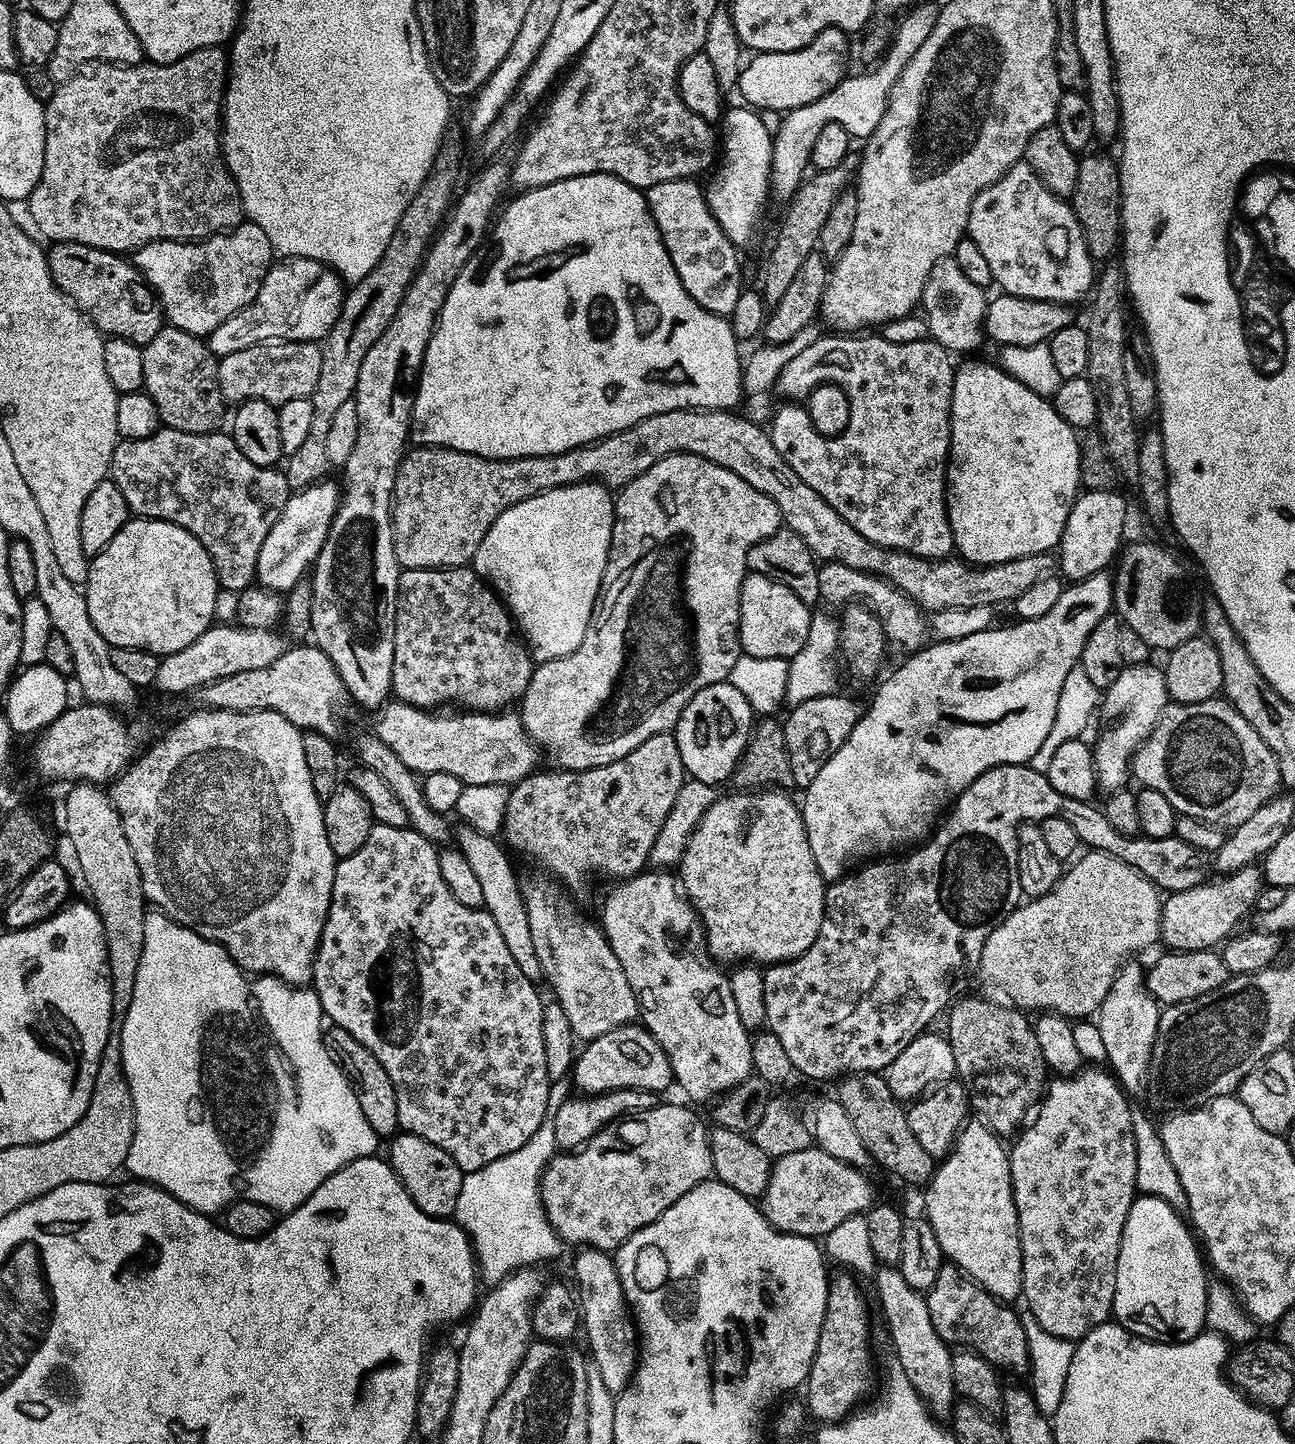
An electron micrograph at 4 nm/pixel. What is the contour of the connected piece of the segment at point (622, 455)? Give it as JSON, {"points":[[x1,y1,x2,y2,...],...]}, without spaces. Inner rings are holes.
{"points":[[643,427,631,428,629,432,601,440,599,444,587,448,575,448,562,456,530,456,501,462,496,458,457,452,454,456,440,456,440,460,432,464,428,456,424,456,424,460,416,460,409,455,399,467,392,506,393,534,400,567,422,572,465,565,474,548,487,538,492,523,507,508,513,508,515,504,526,502,551,488,589,482,603,482,608,486,628,484,654,467,658,459,654,451,642,449,648,444,644,431],[456,488,476,488,480,497,471,500,464,496,456,500]]}

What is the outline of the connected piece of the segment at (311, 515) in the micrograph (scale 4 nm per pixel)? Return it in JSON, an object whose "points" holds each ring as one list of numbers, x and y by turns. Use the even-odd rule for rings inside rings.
{"points":[[317,482,311,487,293,495,288,505,284,507,284,512,278,518,276,525,270,530,266,542,262,542,260,557,256,559,256,574,258,584,261,588,269,588,277,594,288,594,292,591,292,584,296,584,296,576,303,572,304,564,311,561,315,564,327,546,328,536,331,534,332,522,336,519,342,508,342,492,339,487,332,484]]}

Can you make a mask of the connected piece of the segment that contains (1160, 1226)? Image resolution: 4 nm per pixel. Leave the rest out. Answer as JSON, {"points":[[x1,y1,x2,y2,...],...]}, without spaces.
{"points":[[1141,1195,1132,1203,1120,1247,1118,1286,1112,1310,1121,1325,1132,1326,1136,1321,1149,1325,1164,1324,1164,1328,1172,1328,1172,1332,1180,1332,1180,1336,1196,1339,1208,1328,1208,1306,1202,1302,1202,1292,1200,1296,1200,1267,1206,1262,1193,1229,1186,1223,1185,1217,1176,1212,1179,1211,1173,1205,1153,1196]]}

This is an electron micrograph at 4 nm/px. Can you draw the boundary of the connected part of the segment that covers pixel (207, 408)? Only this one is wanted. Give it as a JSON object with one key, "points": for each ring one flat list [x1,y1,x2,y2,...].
{"points":[[165,326,158,338,143,349,143,391,156,403,163,427,182,430,186,434,206,434,221,427,220,420,212,416,212,407,219,398,220,365,217,357,201,337,191,336,178,329]]}

